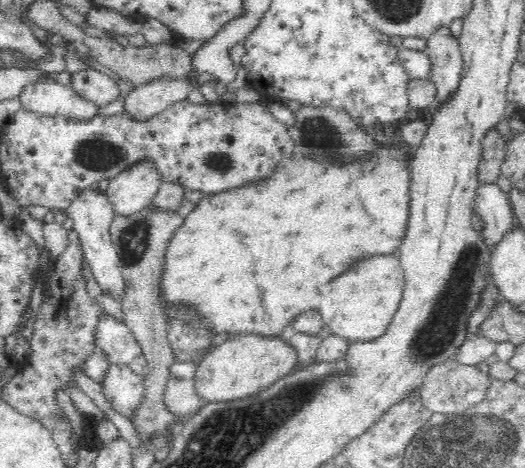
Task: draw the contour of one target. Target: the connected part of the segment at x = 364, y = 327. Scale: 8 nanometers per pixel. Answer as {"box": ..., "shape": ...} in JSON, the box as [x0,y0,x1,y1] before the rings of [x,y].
{"box":[319,253,404,342],"shape":[[[396,253],[375,254],[356,262],[350,270],[342,272],[334,280],[330,280],[324,288],[326,296],[322,298],[319,313],[326,322],[324,326],[330,328],[335,335],[353,342],[368,342],[383,335],[392,322],[392,317],[400,304],[404,288],[403,270]]]}

